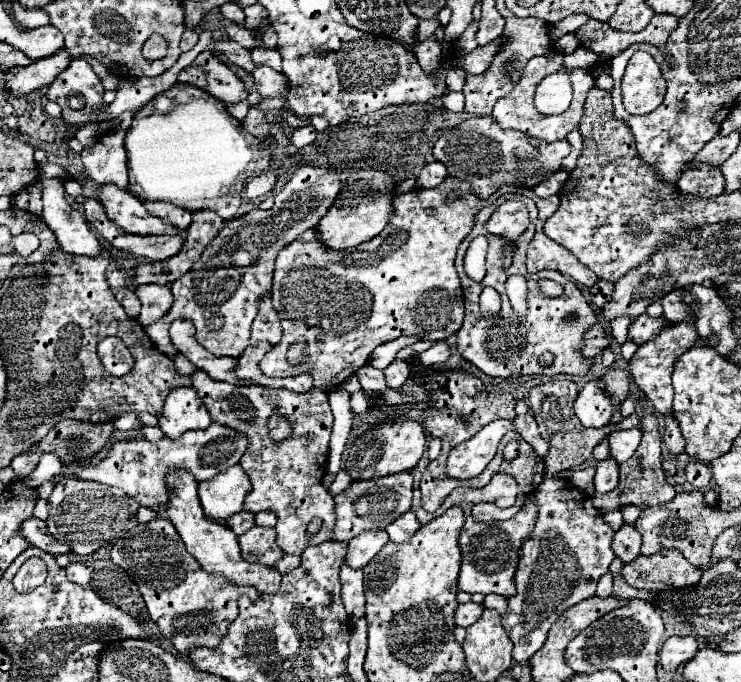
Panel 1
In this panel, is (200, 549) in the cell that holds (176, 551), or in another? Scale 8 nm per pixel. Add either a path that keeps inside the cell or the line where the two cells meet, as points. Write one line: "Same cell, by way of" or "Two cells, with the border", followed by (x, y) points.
Two cells, with the border (167, 518), (176, 528), (176, 532), (184, 541), (188, 552), (194, 556), (206, 572), (222, 574), (222, 576), (231, 580), (231, 583), (242, 585)

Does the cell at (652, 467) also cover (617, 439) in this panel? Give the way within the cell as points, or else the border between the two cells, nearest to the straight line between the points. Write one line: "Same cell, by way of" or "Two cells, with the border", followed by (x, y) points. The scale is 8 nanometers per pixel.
Two cells, with the border (619, 465), (626, 463), (626, 460), (629, 460), (638, 449), (642, 439), (639, 427)

